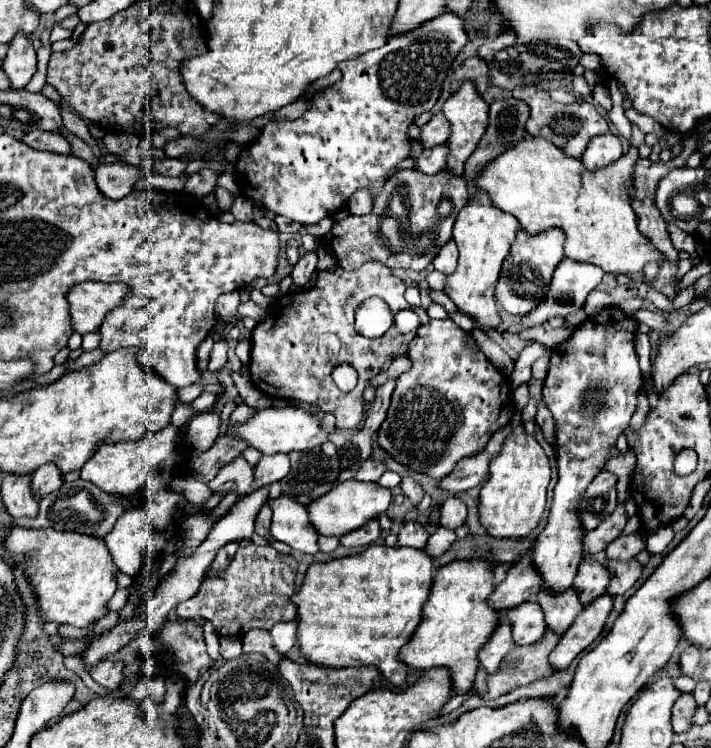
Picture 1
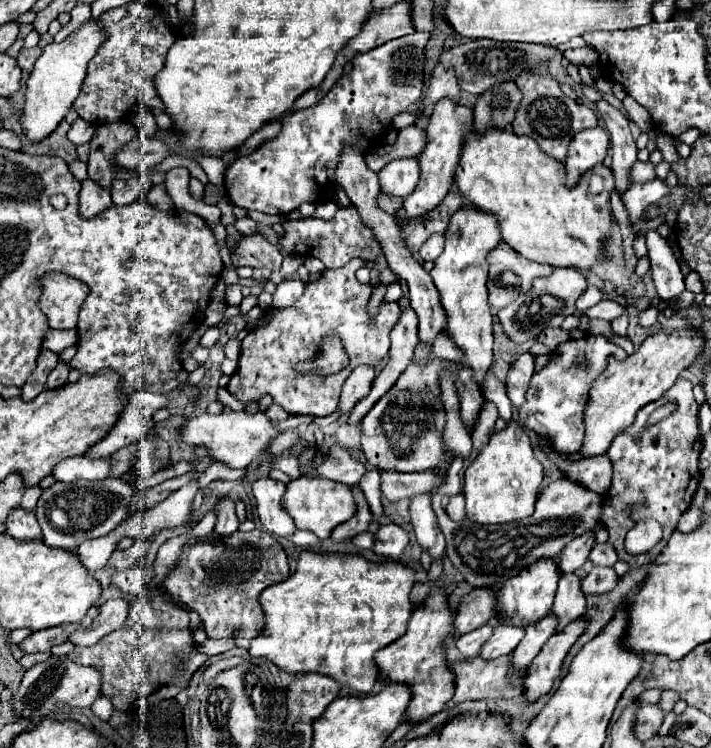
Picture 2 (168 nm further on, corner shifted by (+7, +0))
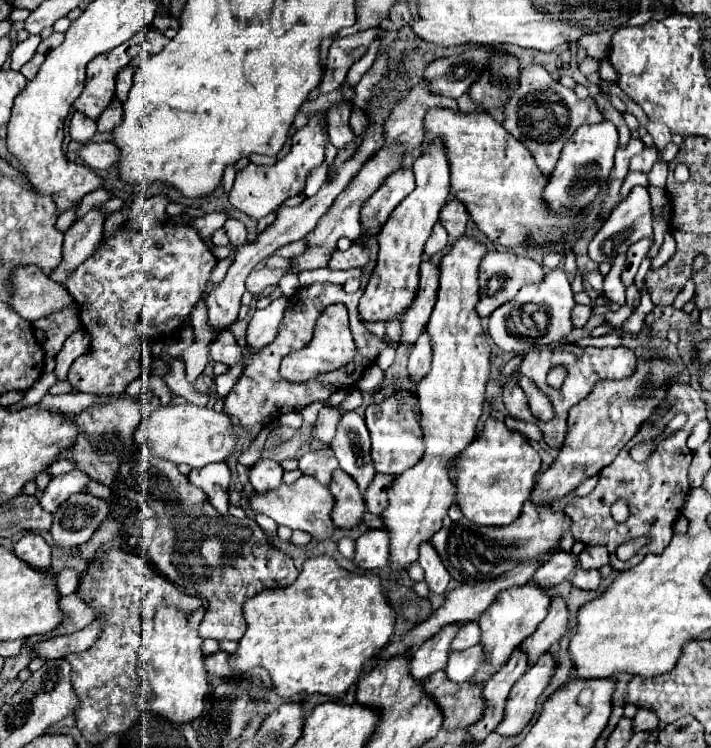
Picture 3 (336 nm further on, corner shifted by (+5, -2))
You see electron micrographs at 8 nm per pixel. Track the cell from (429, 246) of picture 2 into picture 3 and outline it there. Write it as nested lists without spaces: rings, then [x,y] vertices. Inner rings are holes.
[[[436,222],[434,228],[432,228],[432,234],[430,234],[430,238],[424,246],[424,252],[428,256],[434,256],[438,250],[442,250],[446,246],[446,242],[448,242],[448,232],[444,230],[444,226],[440,222]]]

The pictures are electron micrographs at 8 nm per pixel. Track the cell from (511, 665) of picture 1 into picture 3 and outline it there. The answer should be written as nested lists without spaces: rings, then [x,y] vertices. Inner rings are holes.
[[[444,672],[432,674],[424,684],[424,692],[434,698],[444,716],[442,728],[458,730],[474,724],[484,712],[484,700],[480,698],[480,684],[456,684],[444,676]]]

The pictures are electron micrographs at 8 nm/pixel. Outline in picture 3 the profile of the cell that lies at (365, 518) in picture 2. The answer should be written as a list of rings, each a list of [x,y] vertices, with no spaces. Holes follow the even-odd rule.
[[[340,468],[332,472],[332,484],[328,486],[336,504],[332,508],[332,520],[338,528],[358,526],[362,514],[366,512],[362,492],[356,488],[356,482]]]

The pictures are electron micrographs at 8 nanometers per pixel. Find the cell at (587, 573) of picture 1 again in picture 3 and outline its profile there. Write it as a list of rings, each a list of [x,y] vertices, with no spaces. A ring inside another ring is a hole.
[[[554,598],[546,618],[540,622],[536,632],[520,644],[520,650],[528,656],[528,666],[536,664],[538,658],[552,648],[554,642],[558,642],[566,630],[568,630],[570,614],[566,610],[566,602],[562,598]]]

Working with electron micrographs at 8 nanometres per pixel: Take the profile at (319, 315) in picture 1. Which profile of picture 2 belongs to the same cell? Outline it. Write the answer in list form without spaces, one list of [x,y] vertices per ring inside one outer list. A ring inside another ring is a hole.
[[[354,258],[340,270],[324,270],[316,282],[306,284],[302,298],[298,298],[294,306],[274,310],[262,326],[250,330],[242,340],[238,370],[232,374],[226,386],[228,392],[240,402],[260,400],[264,394],[270,394],[274,402],[290,414],[330,416],[338,406],[342,384],[350,372],[360,366],[360,336],[370,336],[370,366],[378,366],[390,348],[390,328],[394,328],[394,322],[398,322],[398,314],[402,314],[402,306],[398,302],[380,302],[376,318],[368,314],[372,286],[360,284],[354,276],[354,272],[364,264],[366,260]],[[330,332],[340,334],[344,350],[350,358],[348,366],[332,376],[298,372],[296,366],[302,362],[312,362],[318,354],[322,338],[326,338]]]

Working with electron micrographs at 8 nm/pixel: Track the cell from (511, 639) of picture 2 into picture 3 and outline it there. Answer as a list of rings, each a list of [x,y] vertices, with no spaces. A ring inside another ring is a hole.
[[[472,646],[460,652],[450,652],[448,664],[444,668],[444,674],[448,674],[448,680],[454,682],[466,682],[474,672],[484,664],[484,652],[482,646]]]

